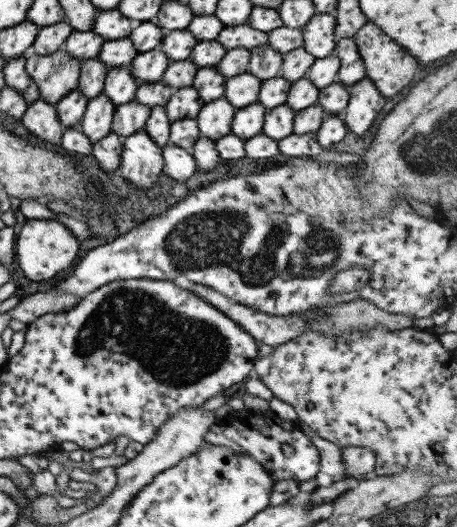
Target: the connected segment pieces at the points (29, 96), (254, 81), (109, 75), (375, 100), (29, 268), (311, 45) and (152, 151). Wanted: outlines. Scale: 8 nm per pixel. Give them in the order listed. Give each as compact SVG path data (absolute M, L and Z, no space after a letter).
M29 48L22 56L4 64L2 71L5 87L15 90L21 97L25 98L27 105L35 102L39 97L36 85L27 76L24 68L26 58L33 53L34 51Z
M248 72L225 79L223 98L234 109L245 108L245 106L249 106L249 104L257 101L260 82L255 76L248 74Z
M117 66L108 69L102 87L102 94L113 102L114 106L127 104L129 100L134 100L136 83L130 76L129 66Z
M363 78L348 88L347 106L341 113L343 124L357 136L363 136L379 110L385 104L385 98L372 86L371 80Z
M25 219L19 234L15 237L13 256L25 278L33 282L53 280L65 276L75 260L79 239L62 223L55 219Z
M315 14L302 27L302 48L314 59L331 55L336 43L333 41L334 18L327 14Z
M141 129L122 141L121 176L139 190L149 190L163 170L161 149Z

